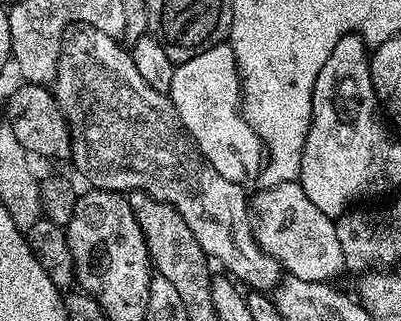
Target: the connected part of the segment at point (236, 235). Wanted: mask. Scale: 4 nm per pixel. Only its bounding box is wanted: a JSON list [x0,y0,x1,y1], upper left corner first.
[52,26,284,294]

